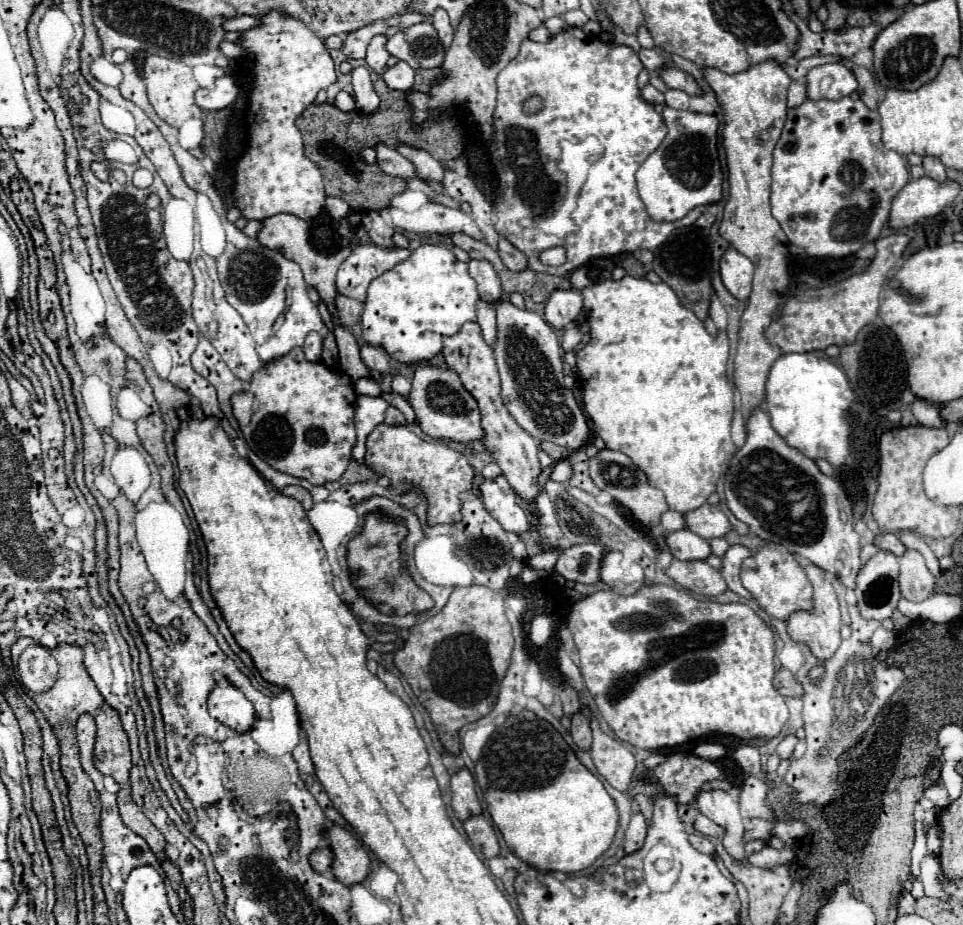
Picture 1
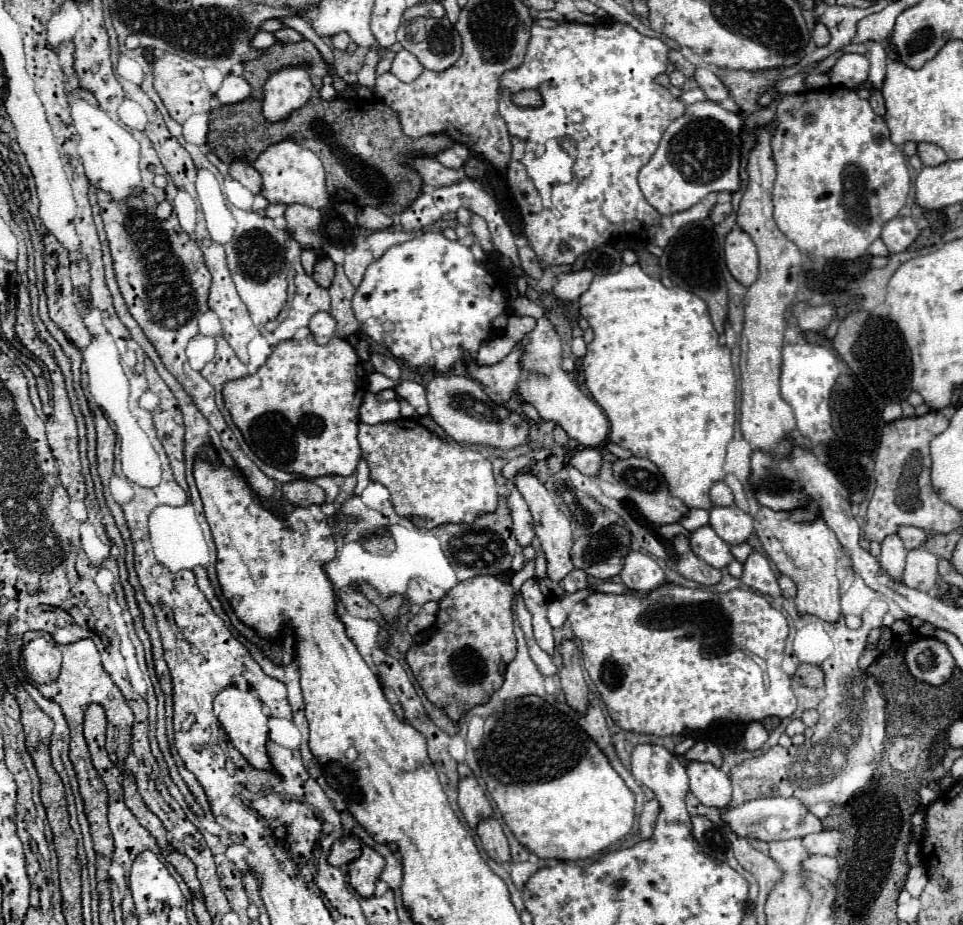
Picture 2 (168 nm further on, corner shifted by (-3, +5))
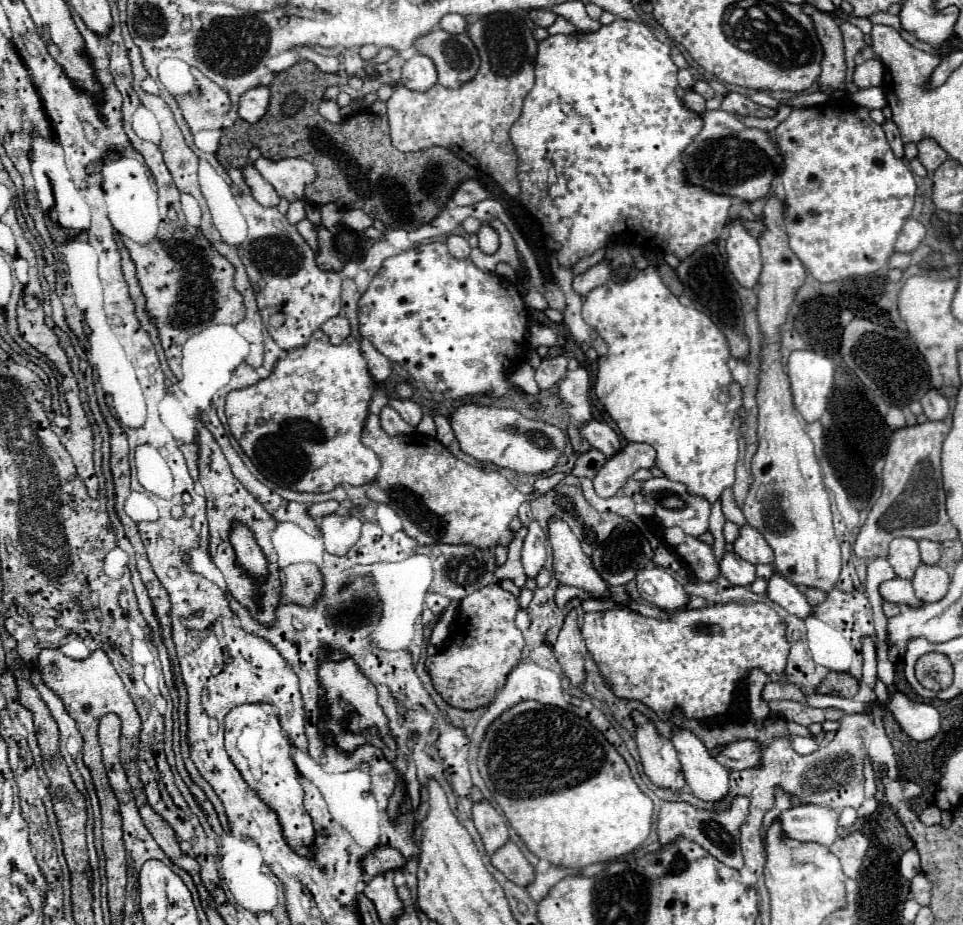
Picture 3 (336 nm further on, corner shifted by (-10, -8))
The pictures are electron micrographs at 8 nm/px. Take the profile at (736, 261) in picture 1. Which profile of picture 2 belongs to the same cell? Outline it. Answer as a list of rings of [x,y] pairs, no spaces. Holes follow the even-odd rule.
[[[733,227],[725,237],[725,263],[731,275],[745,287],[749,287],[759,275],[757,247],[753,239],[739,227]]]

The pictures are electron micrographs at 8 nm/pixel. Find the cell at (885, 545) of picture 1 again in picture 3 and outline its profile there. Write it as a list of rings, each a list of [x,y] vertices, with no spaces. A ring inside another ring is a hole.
[[[920,540],[920,554],[922,554],[922,562],[924,564],[936,564],[940,560],[940,544],[932,542],[932,540]]]

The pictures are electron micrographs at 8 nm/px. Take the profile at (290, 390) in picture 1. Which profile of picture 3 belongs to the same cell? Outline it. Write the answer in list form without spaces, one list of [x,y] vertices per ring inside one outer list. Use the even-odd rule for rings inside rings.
[[[316,330],[306,346],[286,352],[268,378],[254,386],[232,390],[226,396],[226,418],[232,436],[238,440],[246,456],[254,462],[260,474],[274,484],[298,492],[330,492],[342,484],[362,486],[370,484],[380,470],[378,456],[360,442],[374,390],[376,380],[366,368],[358,340],[348,336],[340,346],[334,346],[322,330]],[[310,392],[316,394],[314,402],[306,402],[304,398]]]

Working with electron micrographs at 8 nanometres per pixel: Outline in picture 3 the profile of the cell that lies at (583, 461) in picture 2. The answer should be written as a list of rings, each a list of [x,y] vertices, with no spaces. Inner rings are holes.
[[[628,444],[614,458],[608,458],[606,464],[594,476],[592,482],[594,482],[596,494],[602,498],[614,496],[636,470],[652,468],[654,458],[656,458],[656,452],[652,446]]]

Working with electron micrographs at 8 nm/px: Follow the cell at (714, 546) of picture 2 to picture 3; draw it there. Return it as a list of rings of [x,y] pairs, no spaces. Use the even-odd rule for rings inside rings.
[[[724,552],[720,560],[720,574],[736,586],[750,586],[756,580],[756,568],[754,564],[742,560],[734,552]]]

